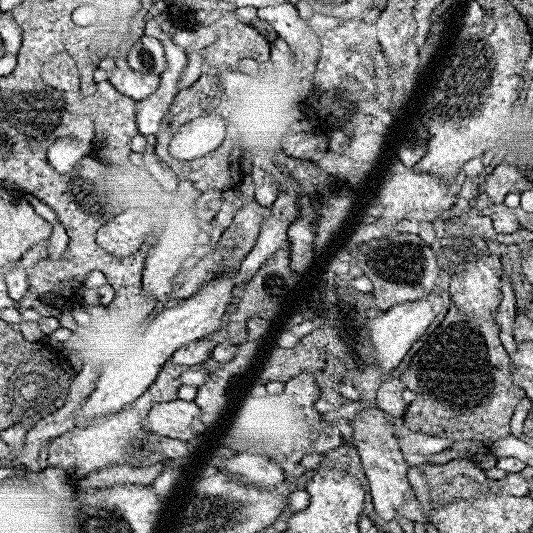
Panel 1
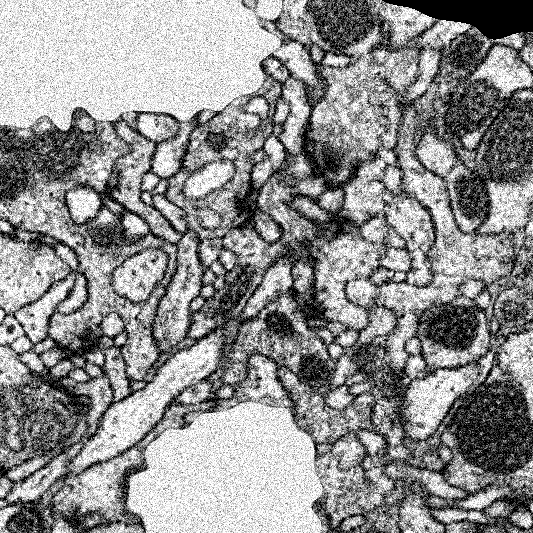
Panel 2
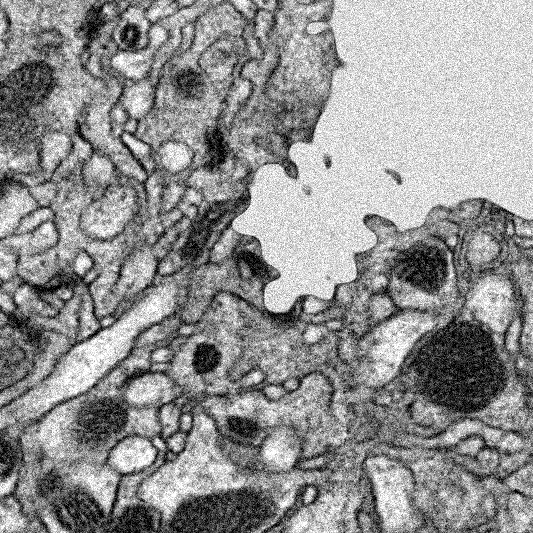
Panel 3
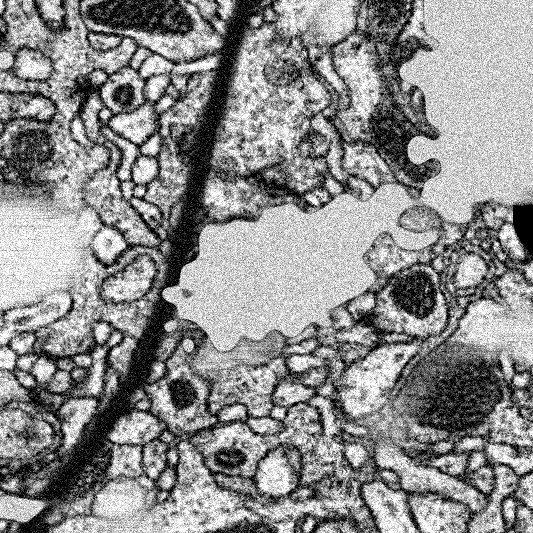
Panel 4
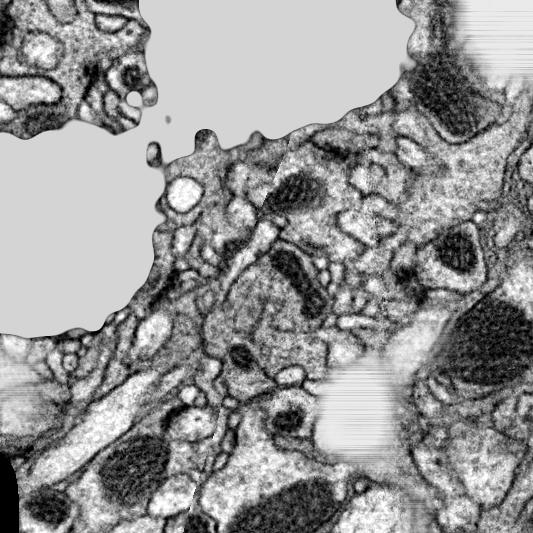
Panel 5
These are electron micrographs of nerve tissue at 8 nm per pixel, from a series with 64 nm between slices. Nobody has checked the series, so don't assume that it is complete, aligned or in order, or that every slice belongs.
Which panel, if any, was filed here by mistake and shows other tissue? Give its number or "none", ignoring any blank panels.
none

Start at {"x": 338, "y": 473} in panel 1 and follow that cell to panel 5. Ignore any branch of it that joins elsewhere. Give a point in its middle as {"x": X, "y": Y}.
{"x": 373, "y": 529}

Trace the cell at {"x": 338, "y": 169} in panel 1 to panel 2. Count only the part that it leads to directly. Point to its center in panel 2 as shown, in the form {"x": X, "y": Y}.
{"x": 333, "y": 201}

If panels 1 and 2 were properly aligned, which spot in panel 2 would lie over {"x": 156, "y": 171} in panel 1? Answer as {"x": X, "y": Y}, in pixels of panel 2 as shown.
{"x": 168, "y": 211}

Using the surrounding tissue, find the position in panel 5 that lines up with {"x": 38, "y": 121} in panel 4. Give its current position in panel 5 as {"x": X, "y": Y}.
{"x": 45, "y": 104}

